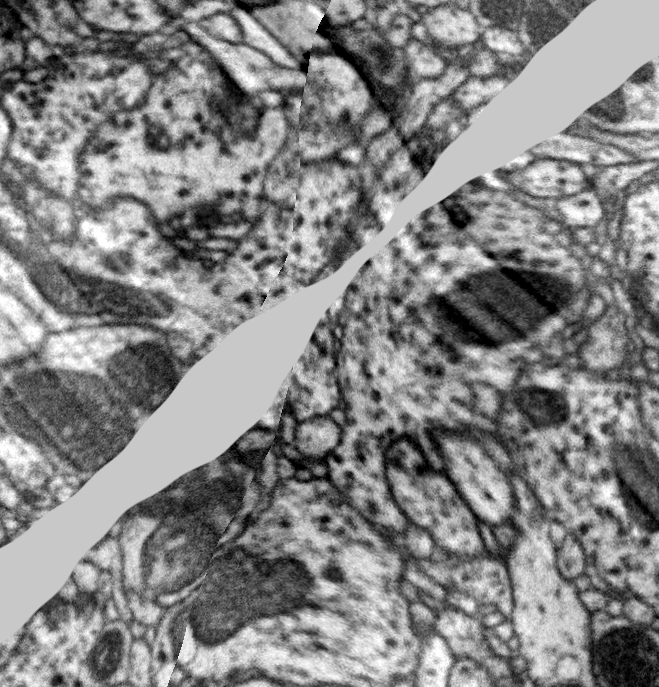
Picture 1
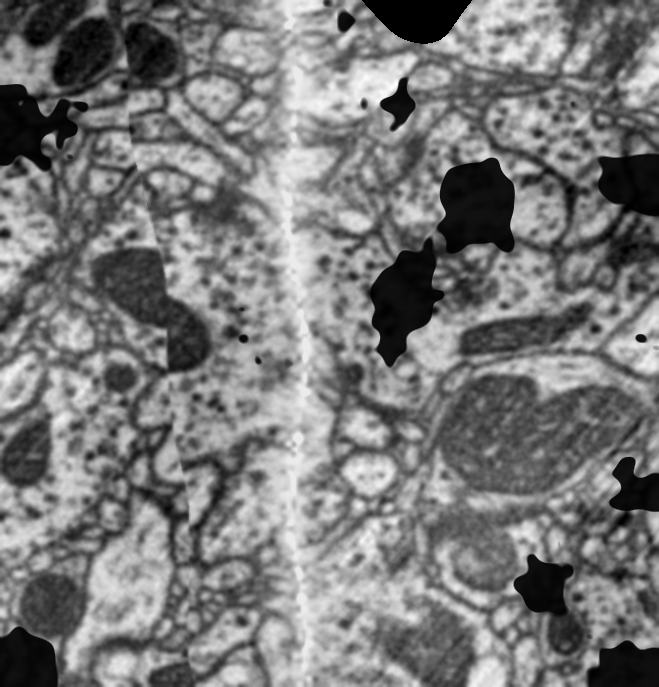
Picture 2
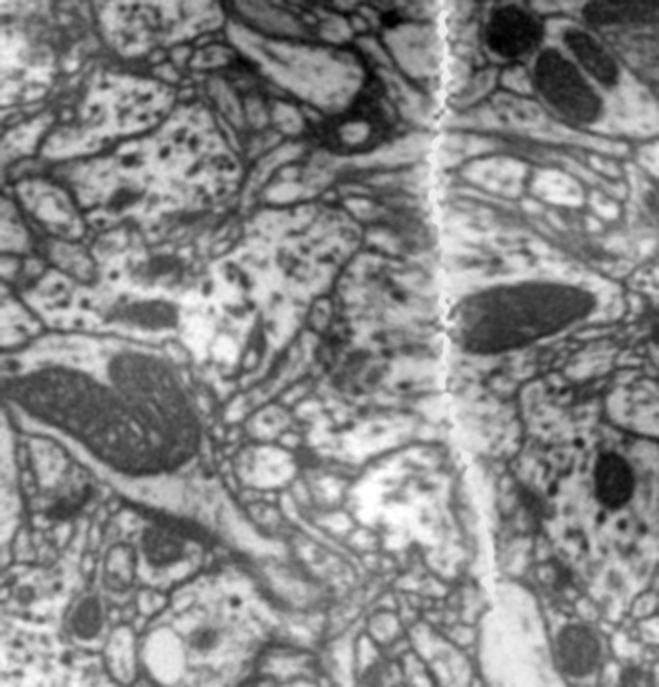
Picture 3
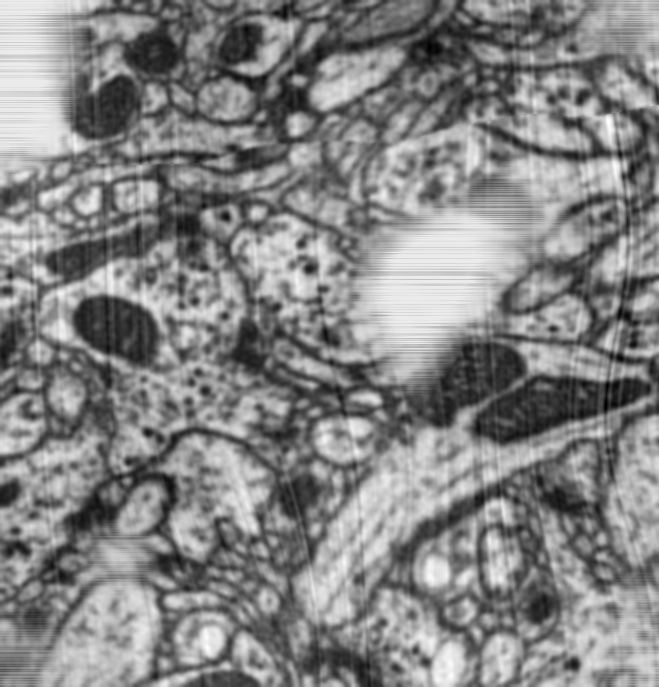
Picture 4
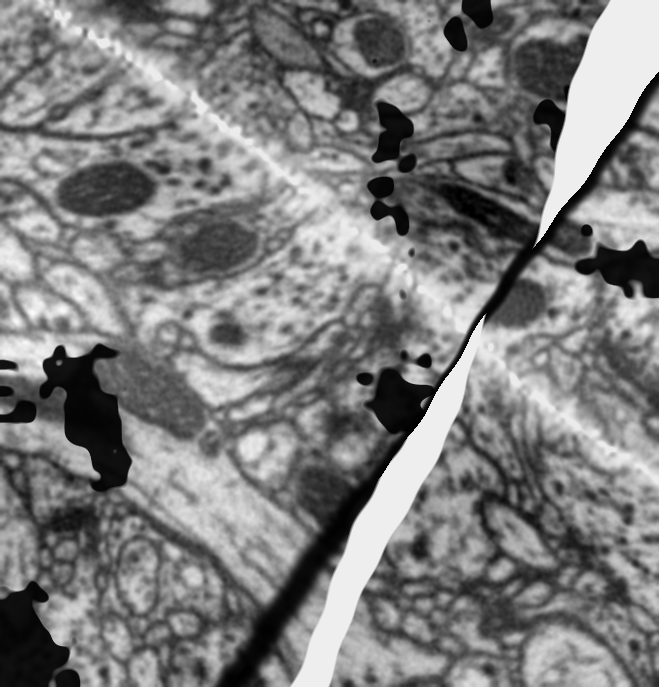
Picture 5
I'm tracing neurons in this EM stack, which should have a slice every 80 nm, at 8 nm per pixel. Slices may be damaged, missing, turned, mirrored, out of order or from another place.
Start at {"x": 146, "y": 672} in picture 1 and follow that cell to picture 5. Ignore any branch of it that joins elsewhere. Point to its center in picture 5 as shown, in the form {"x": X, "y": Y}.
{"x": 144, "y": 669}

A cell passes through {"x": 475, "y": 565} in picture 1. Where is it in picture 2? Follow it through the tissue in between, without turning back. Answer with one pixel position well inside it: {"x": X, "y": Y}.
{"x": 225, "y": 576}

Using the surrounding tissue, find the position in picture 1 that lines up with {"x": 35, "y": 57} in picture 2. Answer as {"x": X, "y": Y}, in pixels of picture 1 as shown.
{"x": 648, "y": 103}

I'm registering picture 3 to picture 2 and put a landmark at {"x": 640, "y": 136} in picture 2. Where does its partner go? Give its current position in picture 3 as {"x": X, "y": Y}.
{"x": 18, "y": 125}

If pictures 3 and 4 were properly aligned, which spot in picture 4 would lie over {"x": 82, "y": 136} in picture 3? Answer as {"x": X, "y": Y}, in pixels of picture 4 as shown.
{"x": 561, "y": 132}

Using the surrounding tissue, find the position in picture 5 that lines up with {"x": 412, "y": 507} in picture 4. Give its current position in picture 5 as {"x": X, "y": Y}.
{"x": 214, "y": 520}

